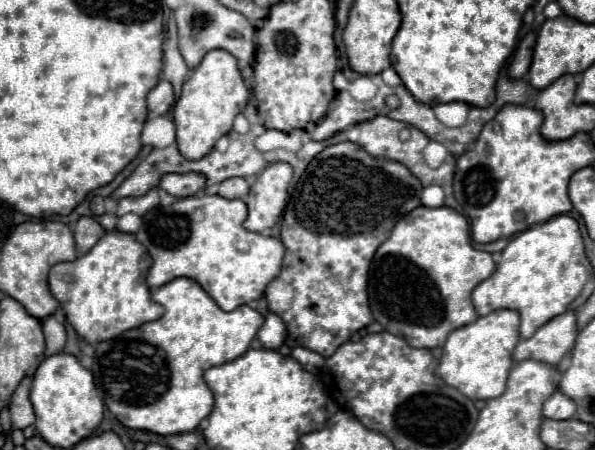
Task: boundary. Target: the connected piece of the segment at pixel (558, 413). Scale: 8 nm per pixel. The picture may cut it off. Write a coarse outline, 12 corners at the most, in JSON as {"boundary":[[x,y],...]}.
{"boundary":[[555,391],[543,403],[543,417],[571,419],[575,401]]}

